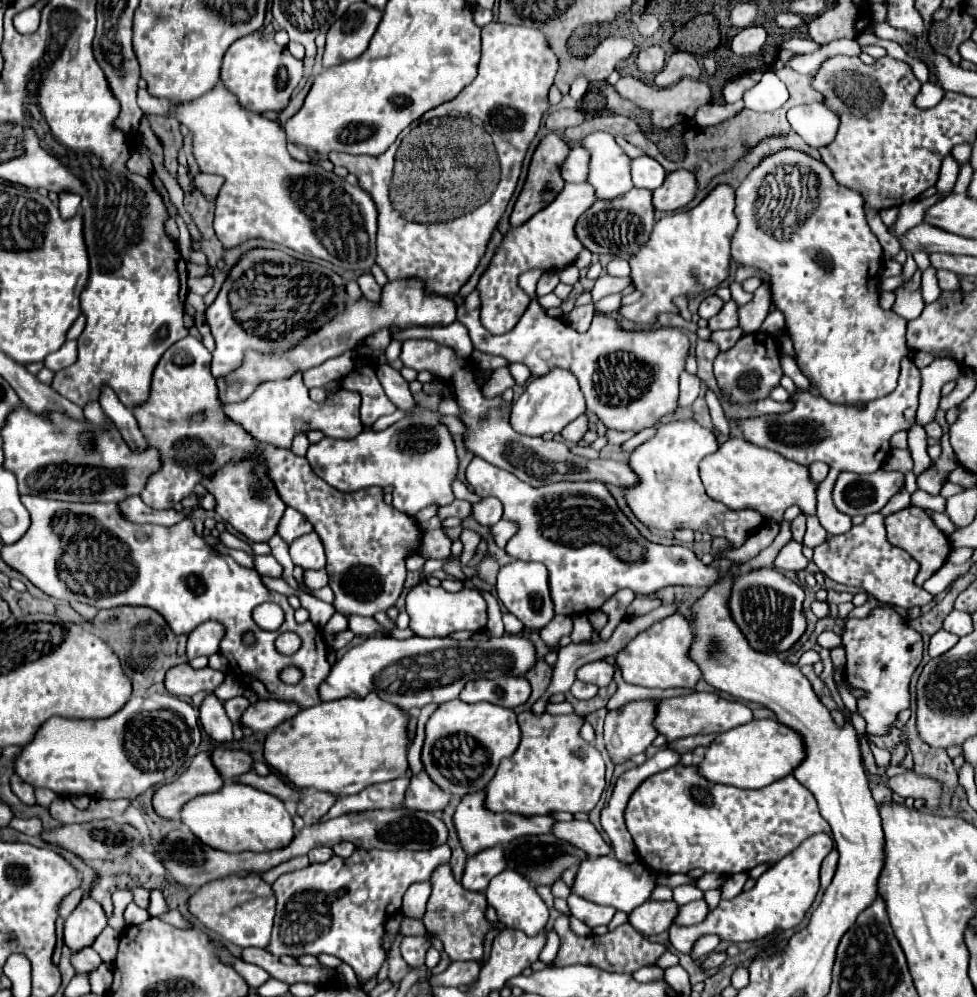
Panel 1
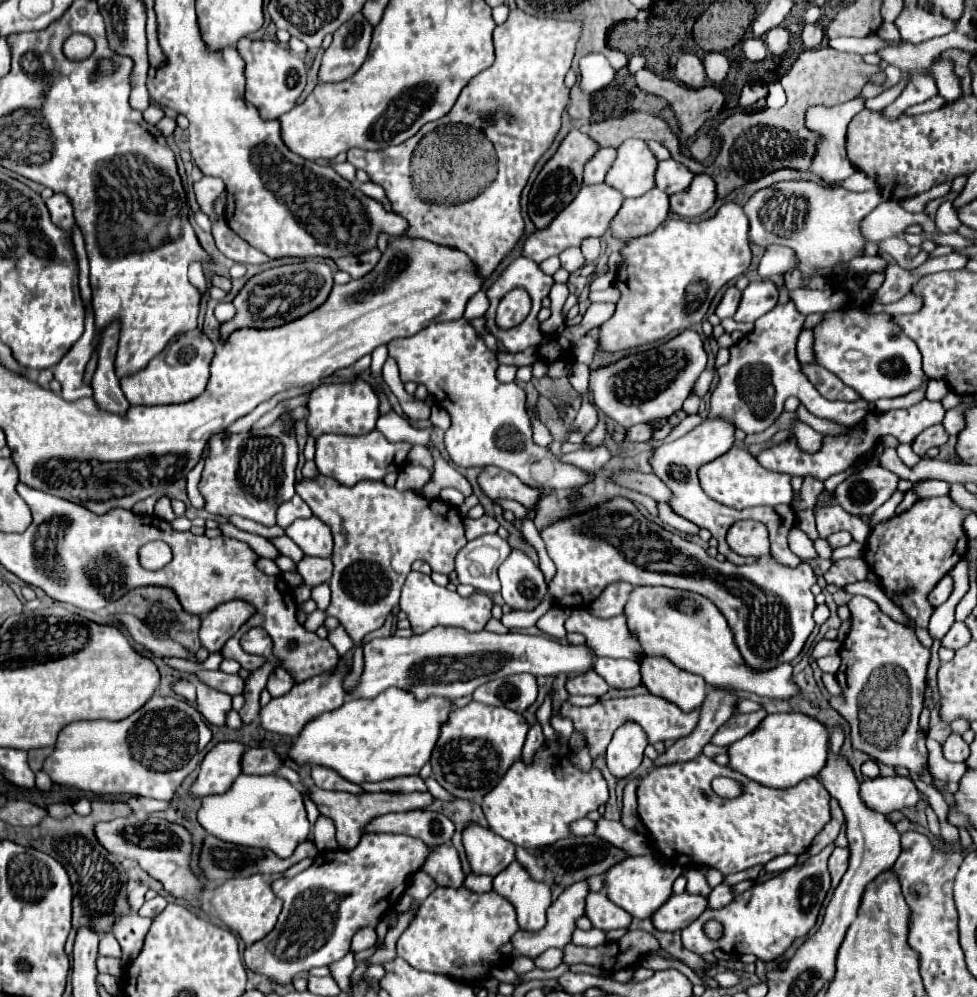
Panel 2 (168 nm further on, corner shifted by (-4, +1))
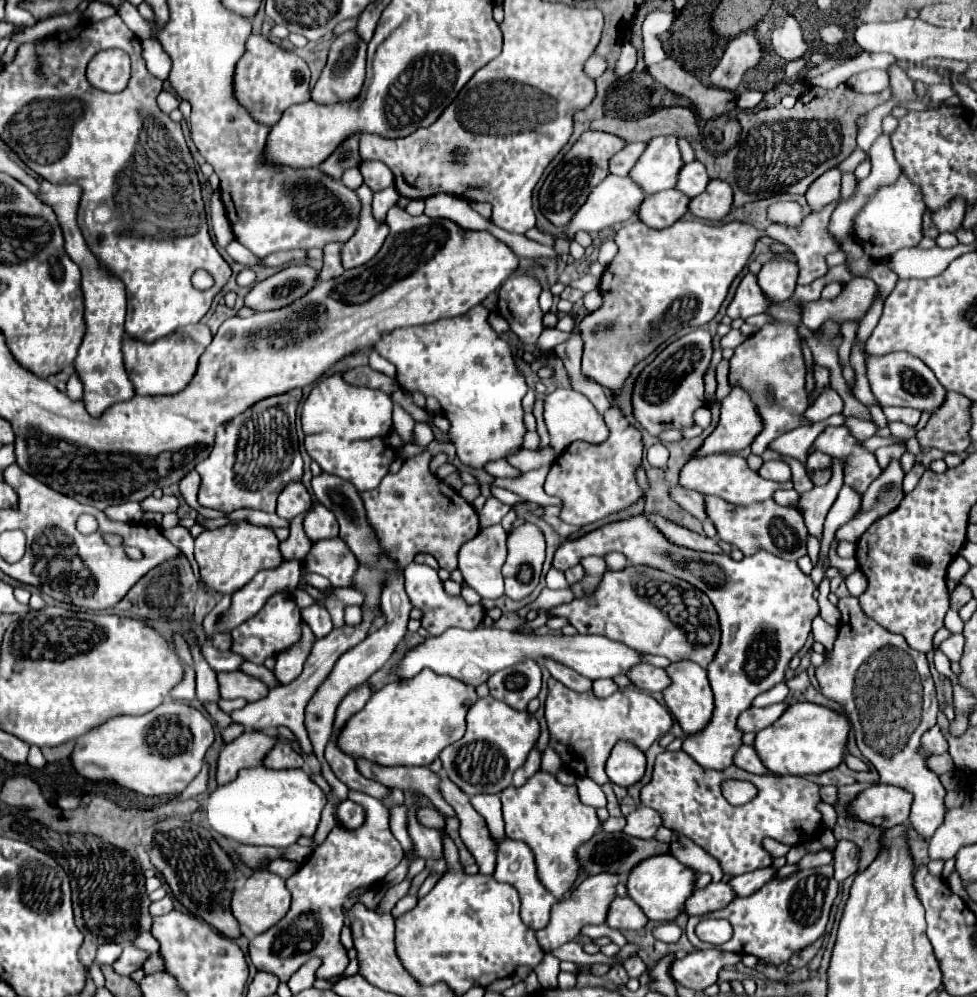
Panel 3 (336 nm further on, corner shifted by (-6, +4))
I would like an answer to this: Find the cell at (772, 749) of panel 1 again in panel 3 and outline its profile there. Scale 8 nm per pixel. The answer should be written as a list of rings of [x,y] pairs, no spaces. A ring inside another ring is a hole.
[[[795,703],[771,727],[757,733],[755,749],[765,767],[777,775],[811,775],[835,769],[845,753],[849,741],[851,721],[845,713],[833,711],[817,703]]]

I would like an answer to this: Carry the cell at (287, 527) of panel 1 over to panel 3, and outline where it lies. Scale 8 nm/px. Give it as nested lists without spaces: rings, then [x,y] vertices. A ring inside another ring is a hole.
[[[295,481],[295,483],[289,483],[281,491],[279,501],[277,501],[277,515],[281,519],[287,519],[289,521],[295,515],[307,511],[311,505],[313,505],[313,501],[311,501],[309,491],[305,489],[305,485],[301,481]]]

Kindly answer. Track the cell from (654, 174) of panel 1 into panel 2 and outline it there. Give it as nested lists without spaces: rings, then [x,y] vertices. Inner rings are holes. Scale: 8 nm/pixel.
[[[673,158],[657,162],[657,188],[665,194],[675,194],[685,190],[693,180],[693,174]]]

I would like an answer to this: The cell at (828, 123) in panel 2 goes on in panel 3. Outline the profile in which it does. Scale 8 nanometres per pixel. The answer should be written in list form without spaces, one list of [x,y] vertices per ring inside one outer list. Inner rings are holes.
[[[831,169],[823,173],[807,191],[805,195],[807,207],[811,213],[821,211],[825,205],[841,199],[841,173],[839,169]]]

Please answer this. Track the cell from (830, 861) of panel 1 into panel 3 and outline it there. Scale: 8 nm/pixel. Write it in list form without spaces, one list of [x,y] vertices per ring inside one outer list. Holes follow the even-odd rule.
[[[837,841],[837,847],[833,851],[833,865],[835,865],[835,879],[843,883],[849,875],[857,873],[859,867],[859,849],[851,841]]]

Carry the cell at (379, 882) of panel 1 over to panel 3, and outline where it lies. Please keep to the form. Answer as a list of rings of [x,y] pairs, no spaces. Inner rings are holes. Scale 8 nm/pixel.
[[[349,791],[349,799],[365,809],[365,823],[357,831],[349,831],[345,827],[333,827],[329,831],[327,839],[313,849],[305,865],[287,879],[287,889],[293,897],[289,913],[275,927],[251,939],[249,951],[253,965],[275,973],[281,981],[287,981],[315,955],[323,959],[323,967],[317,971],[319,979],[343,975],[349,959],[347,949],[339,941],[339,933],[345,921],[343,905],[347,895],[357,887],[379,885],[401,861],[401,845],[389,829],[389,813],[381,801],[361,791]]]

